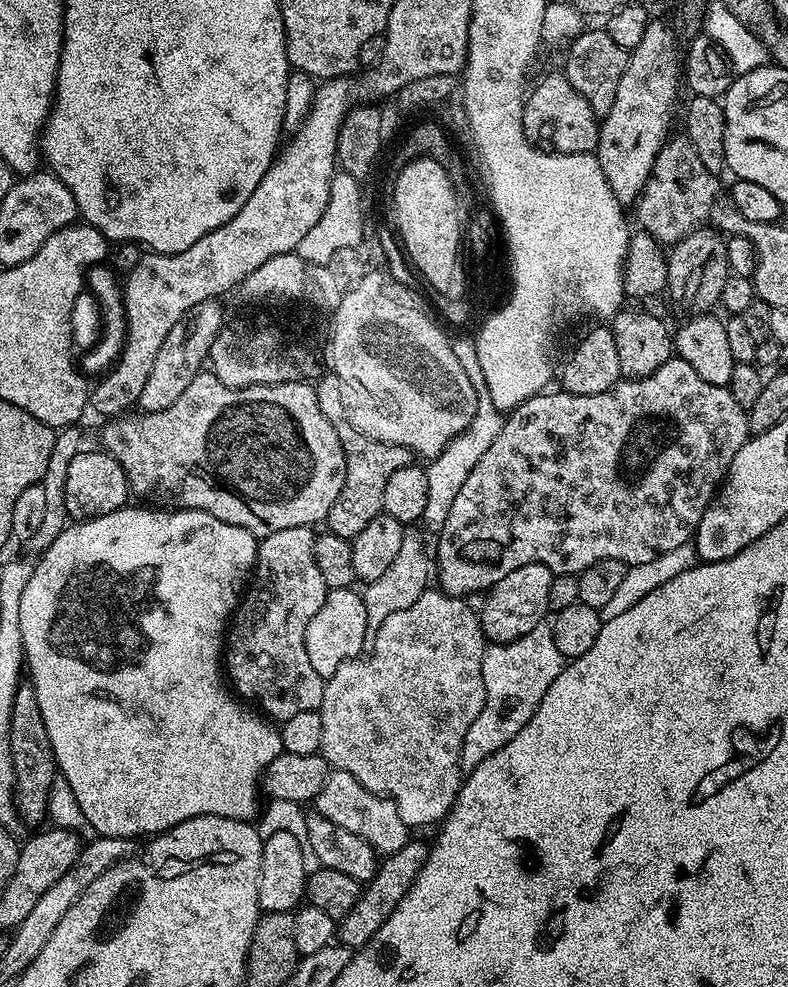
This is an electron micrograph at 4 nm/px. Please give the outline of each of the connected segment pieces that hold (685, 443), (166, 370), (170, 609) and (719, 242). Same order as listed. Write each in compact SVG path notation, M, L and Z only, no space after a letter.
M679 358L668 359L664 365L654 370L651 376L621 378L613 388L602 394L552 391L539 392L537 396L530 397L507 413L498 436L471 470L458 496L454 498L445 524L438 533L440 541L436 544L436 556L434 552L434 572L437 577L440 575L438 588L446 595L468 598L471 597L471 592L483 593L502 582L506 574L531 564L546 566L558 576L576 576L582 570L586 570L586 566L594 566L594 562L621 560L622 563L631 566L650 562L650 558L658 558L658 554L666 554L666 550L675 550L678 546L689 543L695 537L702 514L712 503L718 485L727 477L730 462L734 462L734 454L742 450L750 435L748 413L742 406L738 406L738 402L734 402L734 394L730 394L728 387L706 382L706 378L701 378L690 367L690 362Z
M214 299L190 306L190 310L186 310L186 314L182 314L182 318L178 318L178 323L170 329L170 334L166 334L154 358L154 370L150 378L146 378L146 386L140 395L140 412L166 410L166 406L171 406L208 364L210 346L214 346L214 338L218 338L221 328L226 324L224 308L220 304L223 303L219 299Z
M125 506L92 520L69 523L64 532L54 538L52 545L39 553L34 574L30 574L30 582L26 582L26 590L22 590L22 602L18 602L18 626L22 626L26 672L32 675L30 683L38 698L38 710L42 710L46 734L50 734L50 746L54 750L59 775L74 790L75 801L86 816L88 828L94 830L96 836L123 840L136 836L151 838L195 816L251 821L258 812L256 803L260 800L260 804L262 800L266 766L280 756L284 747L279 727L237 699L226 683L222 671L222 649L226 644L226 629L256 567L257 537L250 530L242 530L242 526L230 526L230 522L222 522L210 514L189 508L157 510L152 506L132 507Z
M711 227L698 228L671 245L666 257L668 262L666 292L667 295L672 295L673 302L685 312L683 315L691 318L711 313L720 303L722 286L726 286L726 278L730 274L725 237Z

